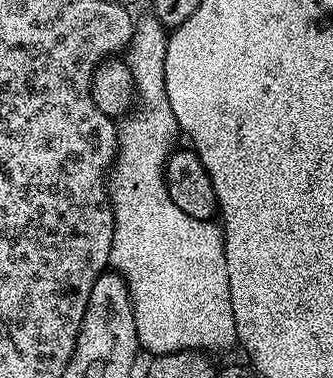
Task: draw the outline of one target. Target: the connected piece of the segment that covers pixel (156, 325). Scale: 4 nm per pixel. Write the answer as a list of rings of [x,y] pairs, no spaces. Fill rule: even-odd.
[[[154,16],[146,17],[136,21],[131,45],[125,51],[125,61],[135,81],[137,105],[118,123],[119,150],[115,154],[115,165],[109,171],[113,208],[110,265],[114,273],[127,282],[139,344],[144,351],[148,350],[148,355],[182,350],[227,350],[236,345],[237,328],[233,320],[233,300],[229,296],[223,227],[185,216],[185,212],[181,212],[181,208],[169,200],[163,167],[167,165],[168,156],[176,149],[175,141],[181,138],[177,116],[173,116],[173,108],[169,108],[169,96],[165,92],[165,52],[169,34]]]

